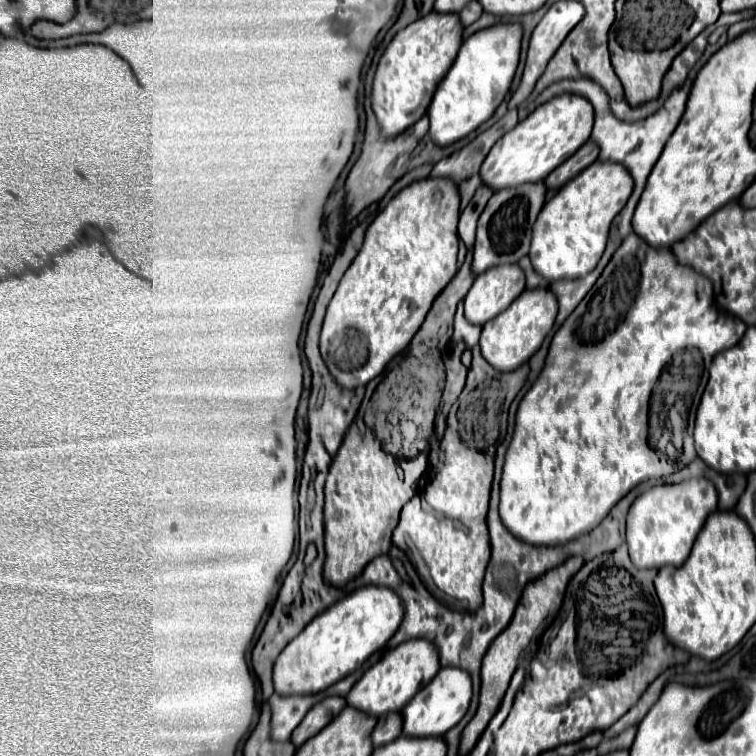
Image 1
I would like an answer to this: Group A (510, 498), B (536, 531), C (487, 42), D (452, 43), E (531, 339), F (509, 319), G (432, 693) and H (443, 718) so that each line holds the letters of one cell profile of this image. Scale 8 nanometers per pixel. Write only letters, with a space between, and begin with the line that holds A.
A B
C
D
E F
G H

